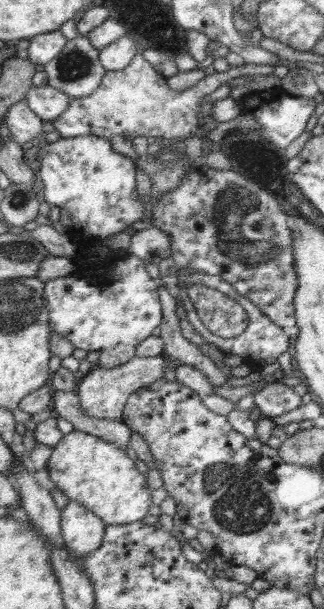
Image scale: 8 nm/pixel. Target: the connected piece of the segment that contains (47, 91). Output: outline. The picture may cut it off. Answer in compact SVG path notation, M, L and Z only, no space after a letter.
M49 84L33 86L25 93L25 102L45 122L58 119L69 108L69 101L71 98L65 92Z

